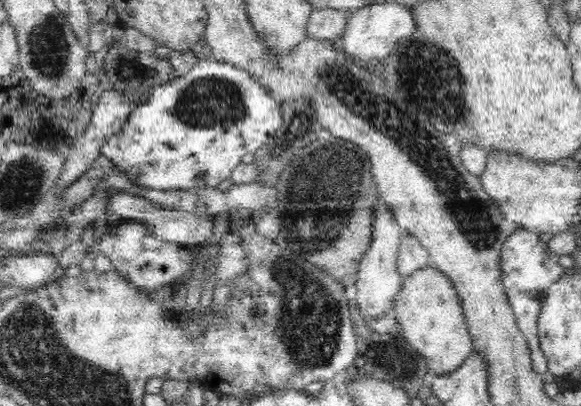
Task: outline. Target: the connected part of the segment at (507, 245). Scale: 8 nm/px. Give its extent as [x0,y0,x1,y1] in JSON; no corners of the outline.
[501,227,564,378]

